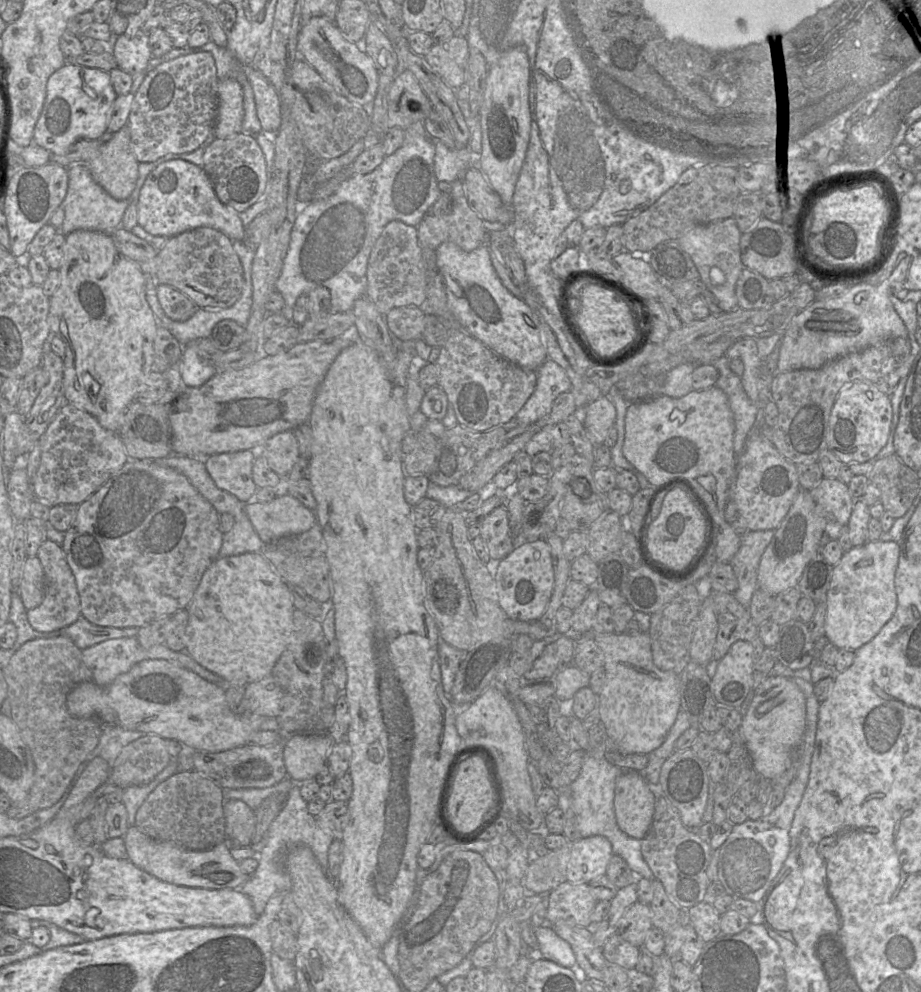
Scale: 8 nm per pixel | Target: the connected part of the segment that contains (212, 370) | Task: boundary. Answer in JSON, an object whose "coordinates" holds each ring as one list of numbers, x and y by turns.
{"coordinates":[[184,347,178,366,181,380,186,387,199,387,218,371,211,362,201,358,190,347]]}

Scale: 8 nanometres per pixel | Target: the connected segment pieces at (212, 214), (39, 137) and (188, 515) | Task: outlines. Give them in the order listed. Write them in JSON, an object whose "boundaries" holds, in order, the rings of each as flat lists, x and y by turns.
{"boundaries":[[[180,159,161,162,148,174,136,209,138,225,154,236,171,238,199,227,216,229,232,241,244,236,240,213,218,199,203,168]],[[67,61,47,81,45,101,34,129,34,144,45,148,51,154,60,154,78,140,100,140,103,136,109,134,107,133,107,126,117,96,109,72]],[[128,460,95,493,78,505,75,521,65,532,61,544,67,563,75,578,80,597,81,615,89,622,103,627,143,627,186,609,204,572,219,557,224,534,219,527,219,515,218,511,180,472,164,466,159,460]]]}

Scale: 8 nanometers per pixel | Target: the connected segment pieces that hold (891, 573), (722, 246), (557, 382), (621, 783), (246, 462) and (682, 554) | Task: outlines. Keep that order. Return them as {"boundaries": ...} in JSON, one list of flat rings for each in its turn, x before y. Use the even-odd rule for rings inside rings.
{"boundaries":[[[868,541,845,551,834,566,826,597,825,636,839,649,859,650,871,642,892,617,897,607,896,575,900,542]],[[733,217,721,219,708,224,692,226,677,239,682,249,691,257,700,280,706,289,713,294,722,312,738,309,736,283,744,265,741,260,740,232]],[[547,359,536,370,534,392,516,414,519,425,528,425,546,417,555,399,571,390,572,384,566,371,556,362]],[[624,771,615,783,614,811,618,827,630,837,644,838,653,821,655,801,643,772]],[[242,450,213,454,205,457,203,463,218,488,246,504,254,499,258,489,252,479,252,467,256,458,256,452]],[[681,489,670,491,664,498,658,518,648,531,647,546,651,555,678,570,690,568,704,549,709,537,709,520,692,497]]]}

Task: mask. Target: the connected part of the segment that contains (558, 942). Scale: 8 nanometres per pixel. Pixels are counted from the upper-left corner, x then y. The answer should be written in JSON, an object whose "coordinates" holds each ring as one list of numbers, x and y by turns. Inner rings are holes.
{"coordinates":[[539,925,534,928,538,954,543,959,566,968,576,965,576,958,570,944,560,938,551,925]]}

